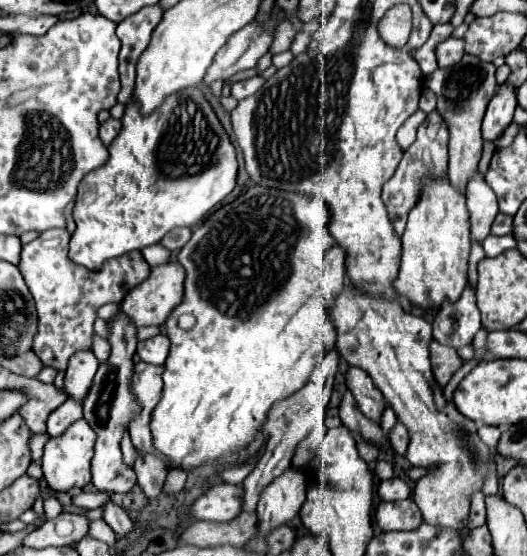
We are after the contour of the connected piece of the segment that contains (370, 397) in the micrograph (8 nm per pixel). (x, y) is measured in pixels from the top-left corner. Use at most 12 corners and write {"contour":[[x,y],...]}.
{"contour":[[348,367],[346,387],[360,411],[378,421],[386,401],[360,367]]}

